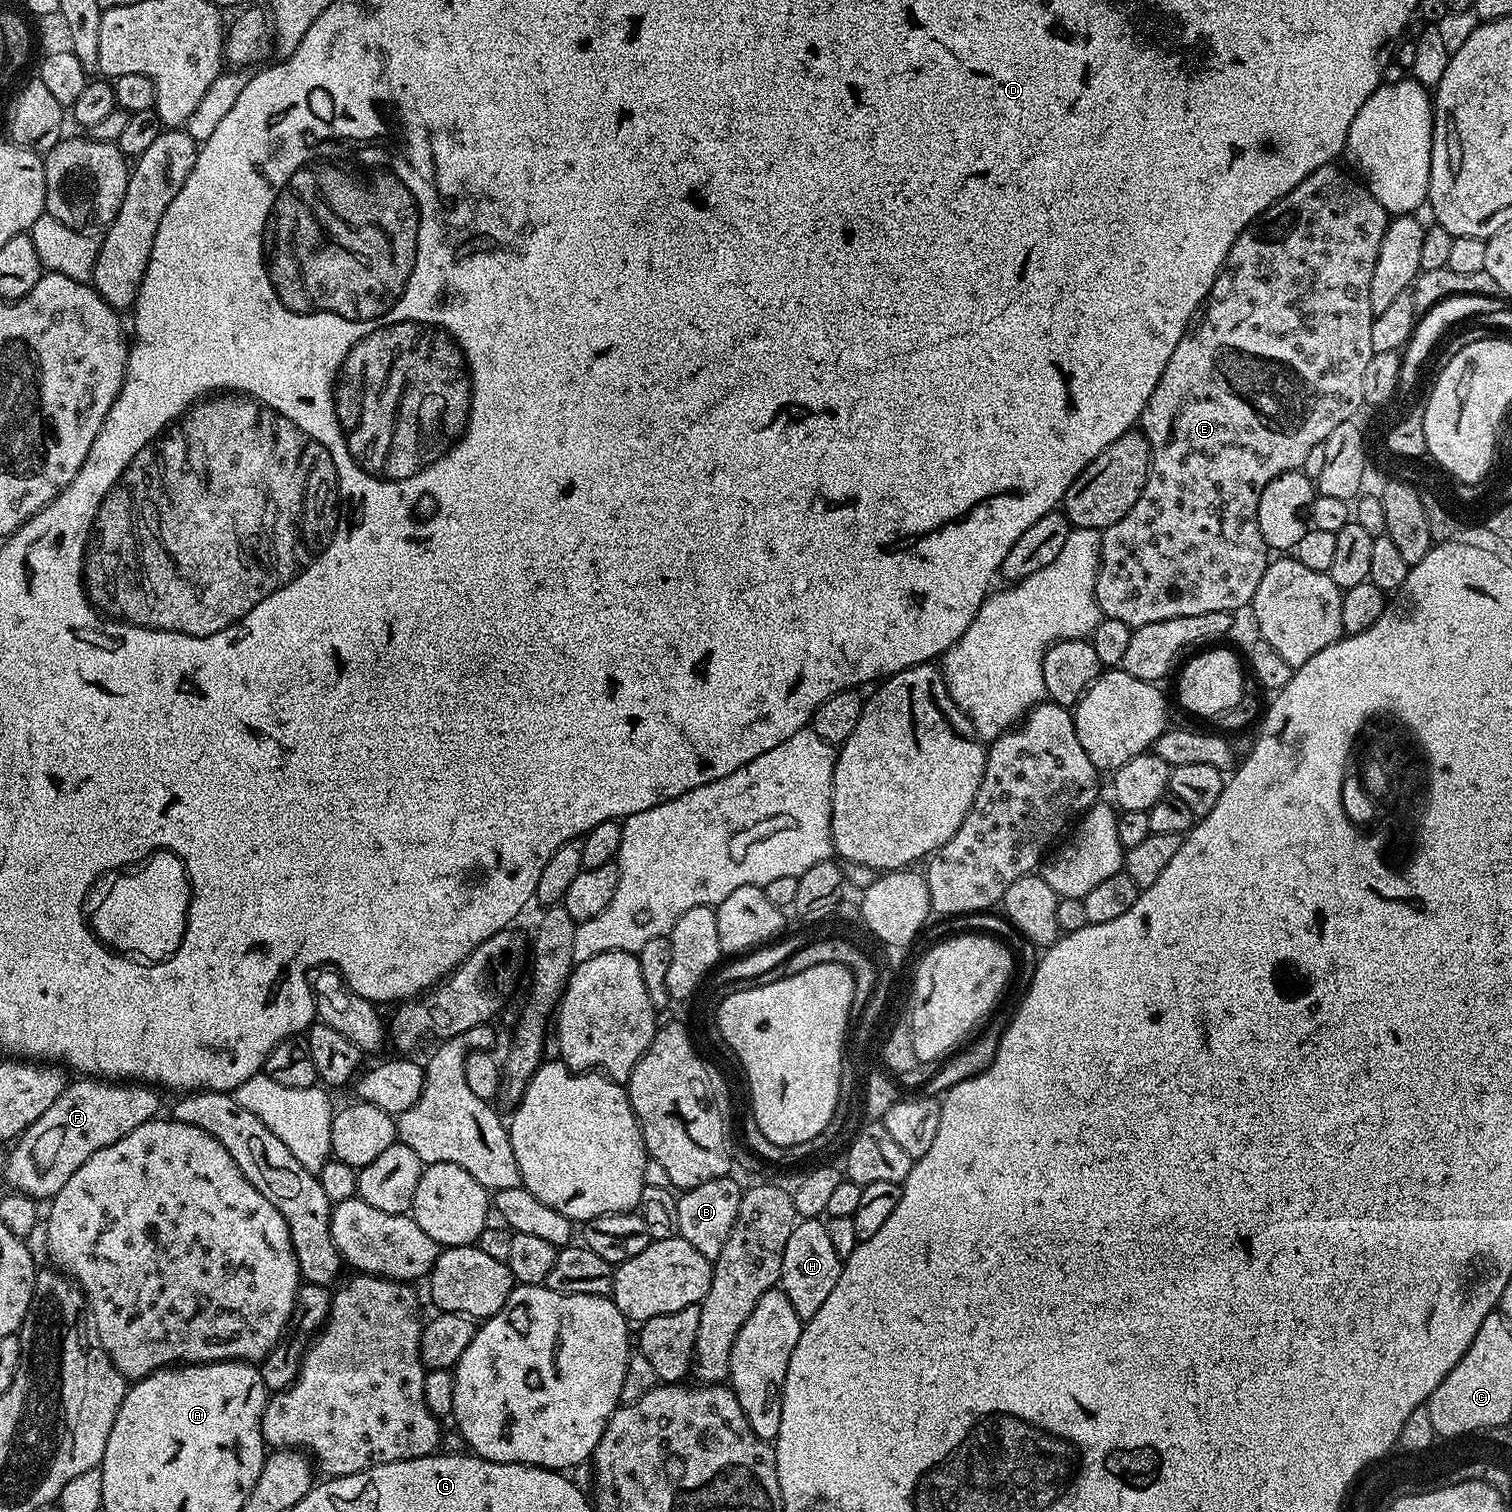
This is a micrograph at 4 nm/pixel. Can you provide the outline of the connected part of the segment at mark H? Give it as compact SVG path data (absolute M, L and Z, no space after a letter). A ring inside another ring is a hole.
M820 1218L801 1219L786 1242L778 1287L790 1298L790 1306L794 1306L794 1314L798 1314L802 1322L814 1318L814 1314L822 1310L826 1298L830 1298L830 1290L838 1286L841 1267L842 1257L830 1242L827 1223Z

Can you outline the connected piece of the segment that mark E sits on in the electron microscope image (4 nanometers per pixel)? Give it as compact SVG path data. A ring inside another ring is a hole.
M1336 167L1314 170L1314 174L1298 182L1290 194L1271 204L1249 228L1238 234L1214 286L1208 291L1207 300L1193 316L1178 346L1174 346L1174 354L1170 354L1170 362L1166 362L1166 370L1162 370L1162 378L1158 378L1158 386L1154 386L1154 394L1150 394L1138 421L1139 431L1144 433L1150 446L1150 466L1144 489L1138 494L1138 502L1130 506L1126 518L1118 518L1114 526L1103 529L1100 537L1096 601L1105 617L1118 618L1118 622L1126 622L1133 629L1170 618L1215 612L1236 614L1239 608L1247 609L1270 563L1270 549L1262 538L1262 530L1258 530L1258 502L1262 498L1262 490L1266 490L1274 478L1303 469L1306 454L1310 454L1314 446L1323 444L1334 426L1342 426L1342 422L1352 420L1365 403L1362 376L1373 354L1370 346L1374 315L1370 306L1370 278L1374 278L1374 262L1378 262L1378 246L1382 246L1382 234L1386 234L1390 214L1368 193L1359 179L1351 180Z

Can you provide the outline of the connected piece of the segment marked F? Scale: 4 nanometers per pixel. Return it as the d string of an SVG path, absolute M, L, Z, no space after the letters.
M104 1078L73 1079L64 1087L62 1094L54 1098L54 1103L46 1109L46 1114L42 1114L42 1118L31 1124L23 1136L11 1145L13 1148L7 1153L2 1180L9 1184L9 1189L18 1191L23 1196L30 1196L37 1202L56 1196L58 1190L62 1190L62 1186L70 1182L74 1170L78 1170L78 1166L82 1166L82 1162L90 1158L90 1154L118 1142L118 1138L126 1138L130 1130L138 1130L138 1126L159 1113L156 1111L160 1108L160 1096L156 1092L159 1091L155 1087L145 1086L140 1082L109 1082Z

